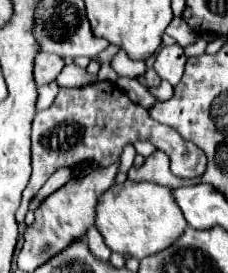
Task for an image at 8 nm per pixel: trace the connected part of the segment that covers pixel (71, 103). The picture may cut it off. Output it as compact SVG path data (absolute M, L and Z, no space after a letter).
M95 81L79 89L61 89L53 105L45 111L39 111L33 121L33 175L29 185L23 191L23 201L17 211L17 223L23 223L31 199L43 187L43 183L61 167L79 167L85 163L97 163L101 167L113 165L123 147L135 141L149 141L157 149L165 151L171 157L173 175L177 177L199 177L205 171L207 157L191 141L181 139L177 131L167 125L153 121L141 105L133 103L117 85L107 81Z

